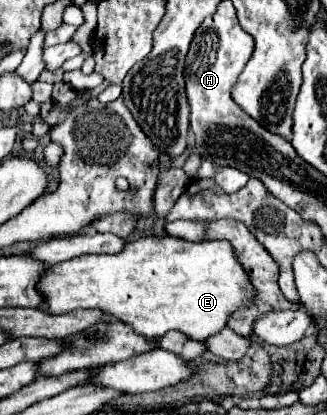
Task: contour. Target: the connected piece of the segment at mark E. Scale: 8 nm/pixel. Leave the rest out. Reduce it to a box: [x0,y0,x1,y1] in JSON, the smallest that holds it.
[36,234,252,340]

